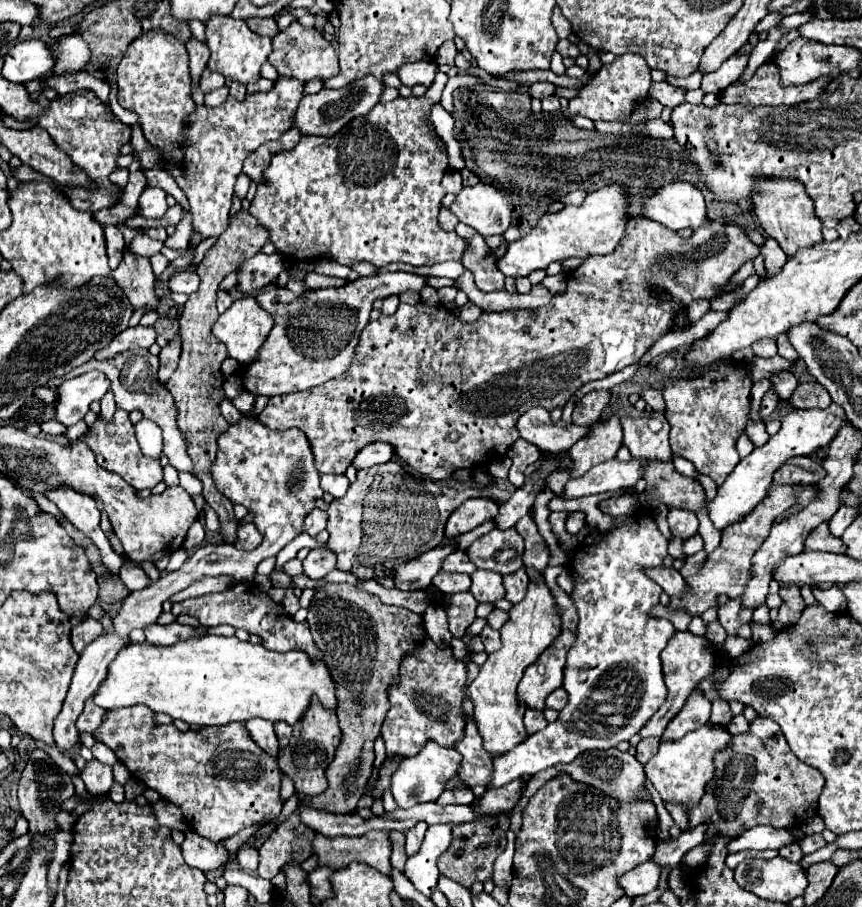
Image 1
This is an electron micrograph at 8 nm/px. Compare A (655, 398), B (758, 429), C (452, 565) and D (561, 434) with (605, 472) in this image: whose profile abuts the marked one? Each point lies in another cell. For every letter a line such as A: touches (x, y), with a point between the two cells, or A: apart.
A: apart
B: apart
C: apart
D: apart

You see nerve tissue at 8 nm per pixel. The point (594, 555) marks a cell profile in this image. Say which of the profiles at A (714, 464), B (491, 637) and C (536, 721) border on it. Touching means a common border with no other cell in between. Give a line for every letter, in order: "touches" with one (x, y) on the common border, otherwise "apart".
A: apart
B: apart
C: touches (539, 730)

